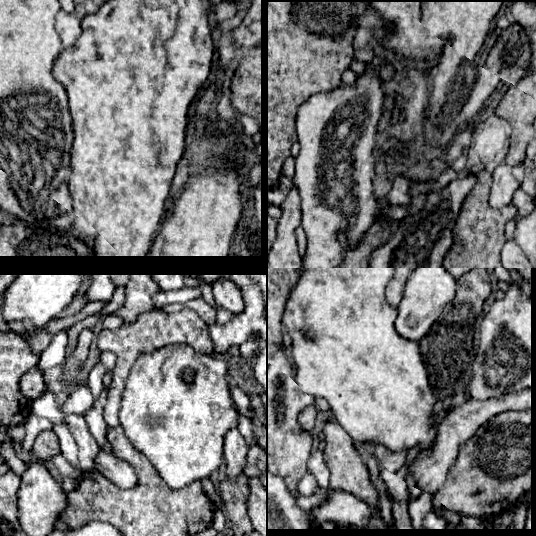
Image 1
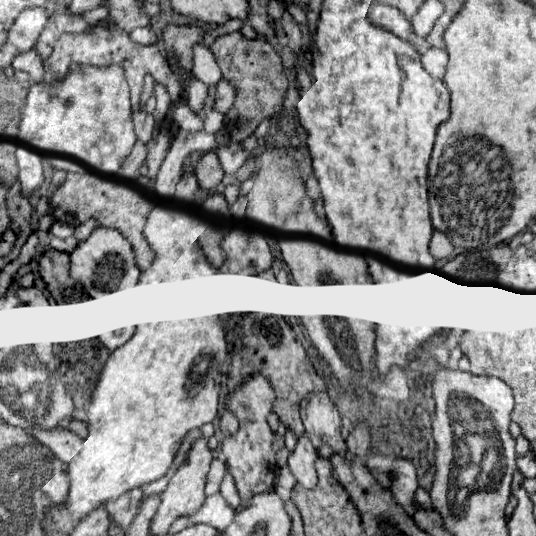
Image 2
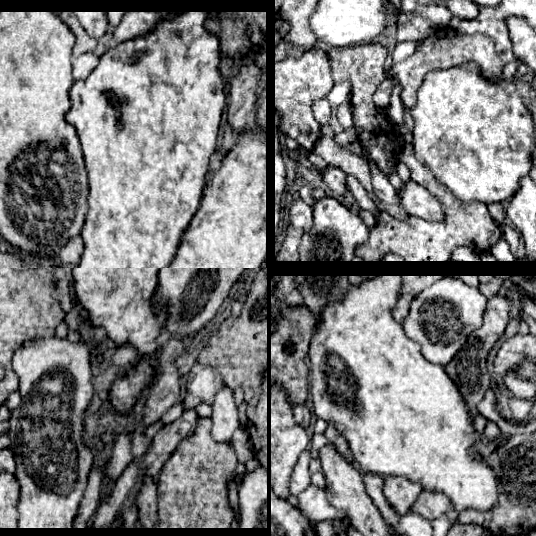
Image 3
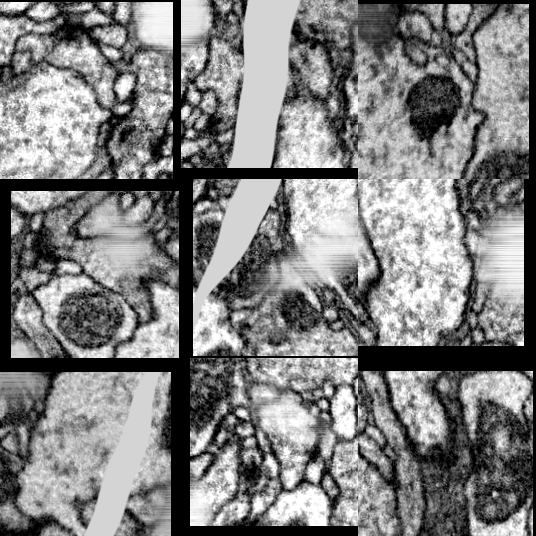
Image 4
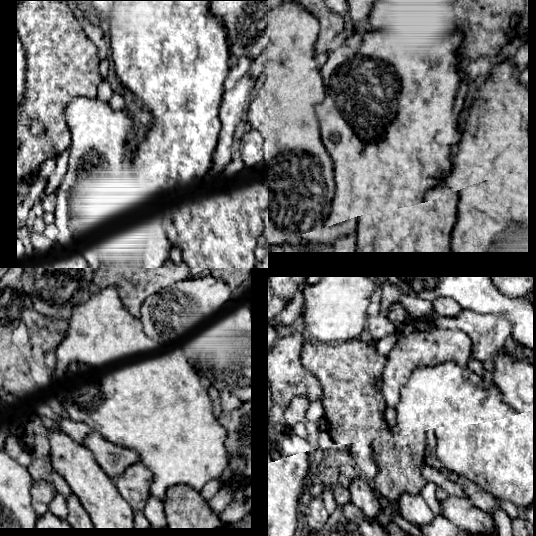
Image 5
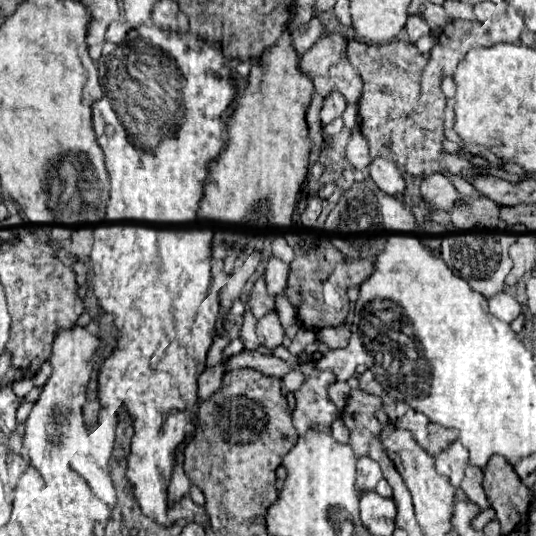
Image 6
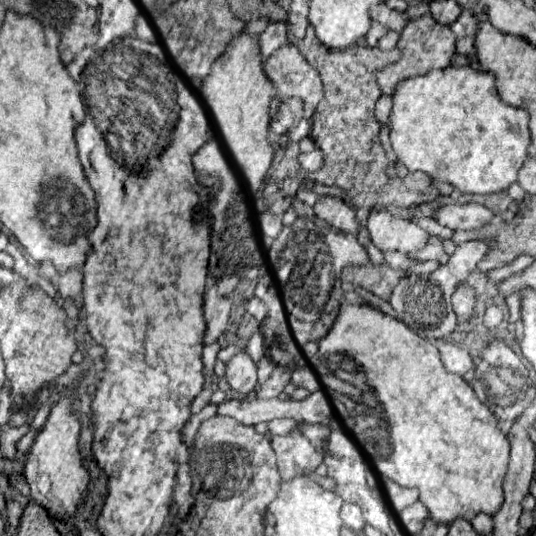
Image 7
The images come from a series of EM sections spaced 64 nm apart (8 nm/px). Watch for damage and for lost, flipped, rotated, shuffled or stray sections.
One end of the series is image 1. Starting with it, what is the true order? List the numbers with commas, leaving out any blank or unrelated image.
1, 2, 3, 4, 5, 6, 7

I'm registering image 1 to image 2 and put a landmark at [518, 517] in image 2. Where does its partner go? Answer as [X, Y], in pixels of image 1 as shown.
[291, 243]

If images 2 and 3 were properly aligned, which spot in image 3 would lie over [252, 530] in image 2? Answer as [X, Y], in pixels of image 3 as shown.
[278, 518]

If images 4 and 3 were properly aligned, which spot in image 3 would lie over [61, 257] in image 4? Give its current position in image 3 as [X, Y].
[467, 243]

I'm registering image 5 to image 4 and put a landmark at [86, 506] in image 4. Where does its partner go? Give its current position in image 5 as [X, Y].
[150, 463]

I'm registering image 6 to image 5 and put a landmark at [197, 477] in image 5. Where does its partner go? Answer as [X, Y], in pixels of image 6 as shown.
[515, 447]

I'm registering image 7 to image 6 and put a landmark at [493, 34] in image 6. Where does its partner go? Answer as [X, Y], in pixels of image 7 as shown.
[432, 59]

